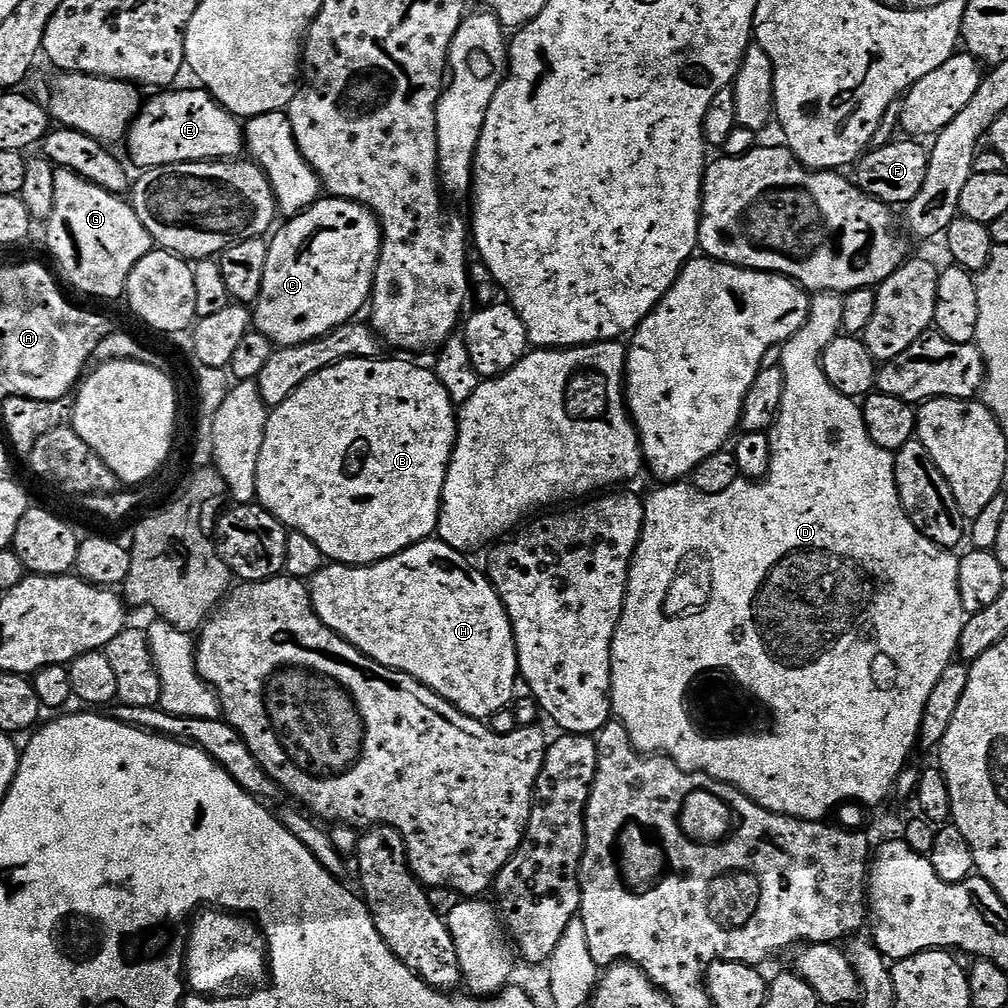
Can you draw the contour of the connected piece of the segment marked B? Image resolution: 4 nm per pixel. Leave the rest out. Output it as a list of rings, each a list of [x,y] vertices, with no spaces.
[[[355,356],[353,360],[339,360],[326,370],[318,370],[318,374],[306,378],[306,382],[302,382],[302,386],[298,386],[298,390],[286,398],[286,402],[271,409],[266,422],[265,438],[258,457],[256,500],[285,528],[306,534],[306,538],[310,538],[310,542],[322,550],[325,561],[334,564],[376,564],[379,560],[390,558],[429,539],[440,523],[442,486],[446,482],[448,463],[452,460],[452,451],[456,445],[457,409],[431,367],[419,368],[408,360],[384,359],[363,360]]]

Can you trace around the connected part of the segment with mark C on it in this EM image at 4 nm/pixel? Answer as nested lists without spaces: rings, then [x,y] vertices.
[[[321,198],[316,203],[311,204],[307,210],[291,217],[284,225],[281,223],[275,229],[274,235],[271,237],[268,253],[266,254],[266,274],[262,278],[262,290],[260,297],[257,298],[254,305],[254,328],[266,338],[272,341],[273,345],[289,348],[295,344],[305,344],[311,340],[316,340],[326,333],[332,332],[338,326],[355,321],[360,311],[365,311],[366,305],[369,303],[372,295],[372,279],[376,277],[376,263],[380,257],[380,241],[382,233],[380,230],[380,221],[376,215],[369,210],[364,204],[359,204],[353,200],[342,200],[339,198]]]

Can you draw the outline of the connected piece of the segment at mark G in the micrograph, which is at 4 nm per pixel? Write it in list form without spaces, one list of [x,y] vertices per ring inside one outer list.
[[[63,166],[57,167],[54,174],[54,210],[46,228],[48,248],[56,259],[58,272],[60,267],[59,275],[78,291],[100,300],[116,300],[119,296],[121,299],[134,266],[154,248],[152,236],[142,226],[142,218],[138,218],[123,195],[102,190],[102,186]]]

